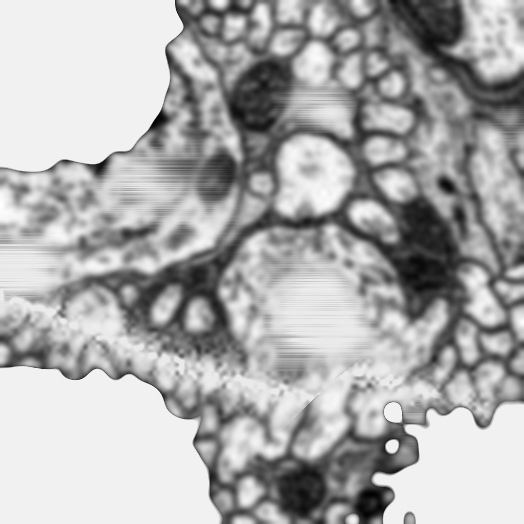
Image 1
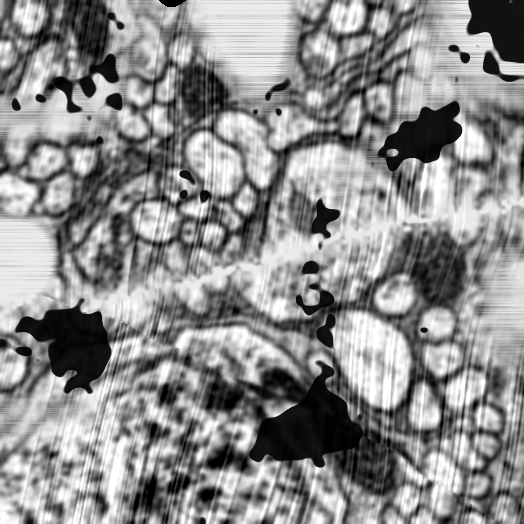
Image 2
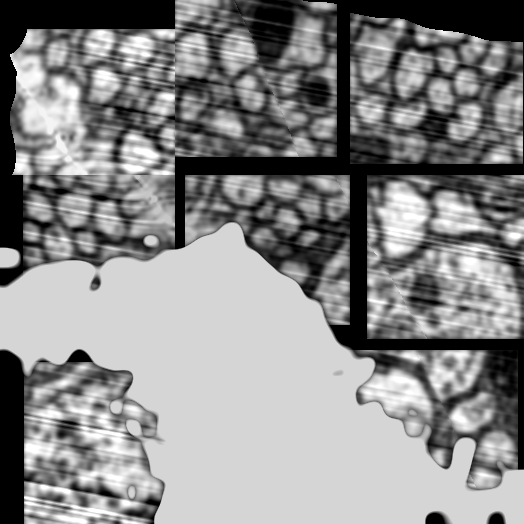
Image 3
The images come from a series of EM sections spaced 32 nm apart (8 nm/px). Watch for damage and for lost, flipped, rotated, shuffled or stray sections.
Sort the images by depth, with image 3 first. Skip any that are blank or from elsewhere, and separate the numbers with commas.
3, 1, 2

